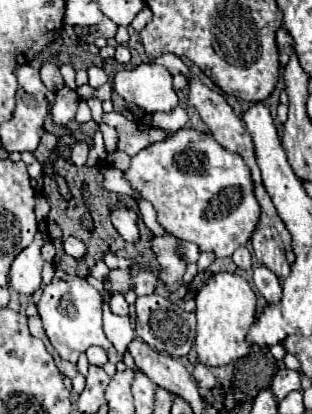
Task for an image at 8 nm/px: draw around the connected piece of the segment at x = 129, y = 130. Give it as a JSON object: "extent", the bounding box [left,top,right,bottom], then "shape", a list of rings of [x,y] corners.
{"extent":[102,111,166,157],"shape":[[[116,111],[104,113],[102,121],[118,131],[118,135],[120,135],[120,139],[118,139],[118,151],[128,153],[130,157],[134,157],[144,147],[166,139],[166,133],[162,129],[130,121],[122,113],[116,113]]]}

